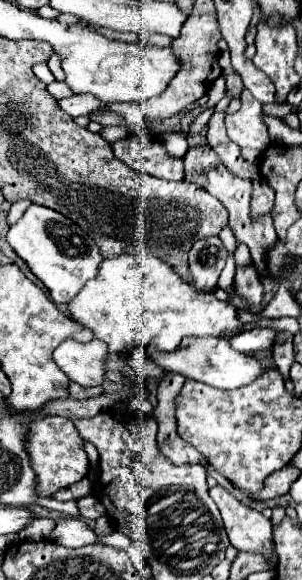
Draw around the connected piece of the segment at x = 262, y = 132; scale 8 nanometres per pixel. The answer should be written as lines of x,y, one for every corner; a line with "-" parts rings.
249,90
241,92
241,108
235,114
225,114
227,134
241,148
267,150
271,146
267,124
263,122
263,106

